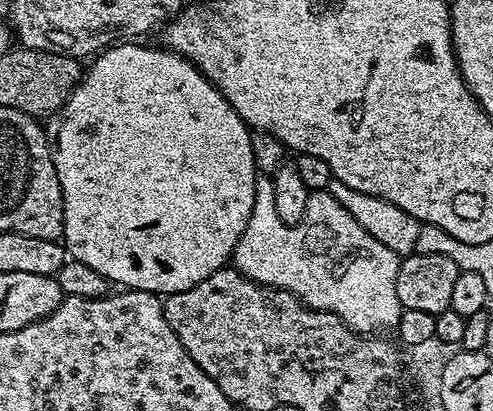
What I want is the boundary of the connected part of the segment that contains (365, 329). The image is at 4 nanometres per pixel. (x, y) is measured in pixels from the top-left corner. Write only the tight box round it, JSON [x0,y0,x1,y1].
[234,175,402,334]

